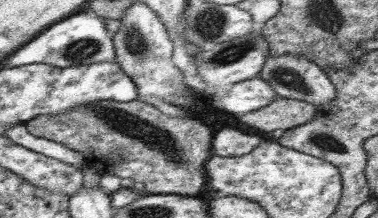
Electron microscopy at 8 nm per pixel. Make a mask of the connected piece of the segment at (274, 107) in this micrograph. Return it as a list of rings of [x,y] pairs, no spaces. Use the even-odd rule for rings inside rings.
[[[276,95],[270,104],[238,115],[238,120],[247,126],[273,135],[304,125],[314,118],[315,106],[301,100],[282,98]]]

